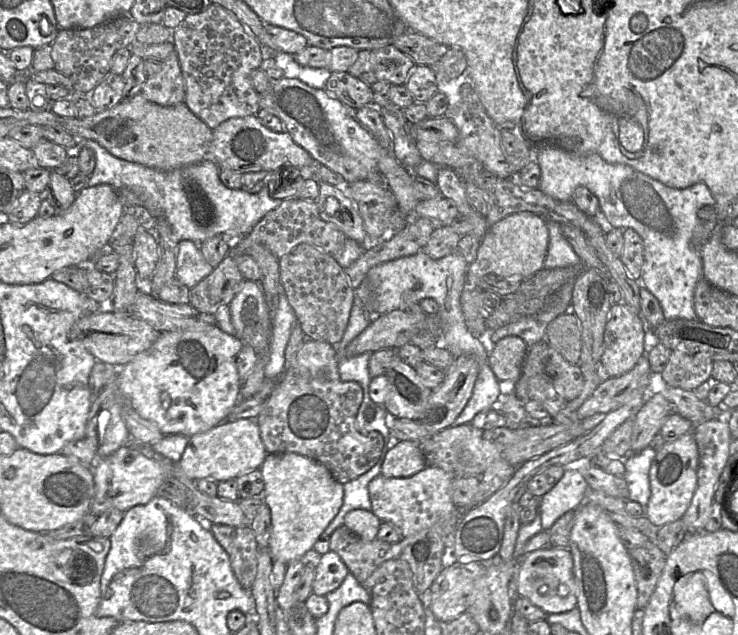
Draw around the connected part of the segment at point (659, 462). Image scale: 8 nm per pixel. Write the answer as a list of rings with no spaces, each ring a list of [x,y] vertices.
[[[693,429],[673,442],[664,443],[657,451],[649,470],[651,493],[646,510],[646,517],[654,528],[661,528],[683,517],[697,486],[698,462],[699,453]]]

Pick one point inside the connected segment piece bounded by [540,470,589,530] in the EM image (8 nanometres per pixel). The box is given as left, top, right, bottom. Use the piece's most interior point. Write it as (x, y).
(569, 493)

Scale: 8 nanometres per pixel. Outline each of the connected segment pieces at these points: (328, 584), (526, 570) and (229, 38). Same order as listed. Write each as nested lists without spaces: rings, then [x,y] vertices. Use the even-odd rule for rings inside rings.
[[[333,551],[326,554],[311,558],[315,562],[315,578],[312,583],[312,593],[325,596],[336,590],[345,579],[349,569]]]
[[[550,545],[524,555],[518,567],[517,597],[525,597],[546,614],[563,613],[577,606],[578,586],[573,573],[573,556],[569,549]]]
[[[211,3],[201,13],[187,14],[173,30],[171,42],[185,84],[185,104],[210,129],[233,117],[257,115],[259,93],[254,89],[250,75],[260,68],[264,48],[234,13]]]

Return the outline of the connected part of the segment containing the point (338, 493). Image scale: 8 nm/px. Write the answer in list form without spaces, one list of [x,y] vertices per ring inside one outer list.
[[[293,452],[267,454],[259,470],[264,481],[262,501],[269,507],[271,515],[269,551],[273,561],[288,564],[295,559],[311,557],[315,542],[342,506],[343,484],[321,463]]]

